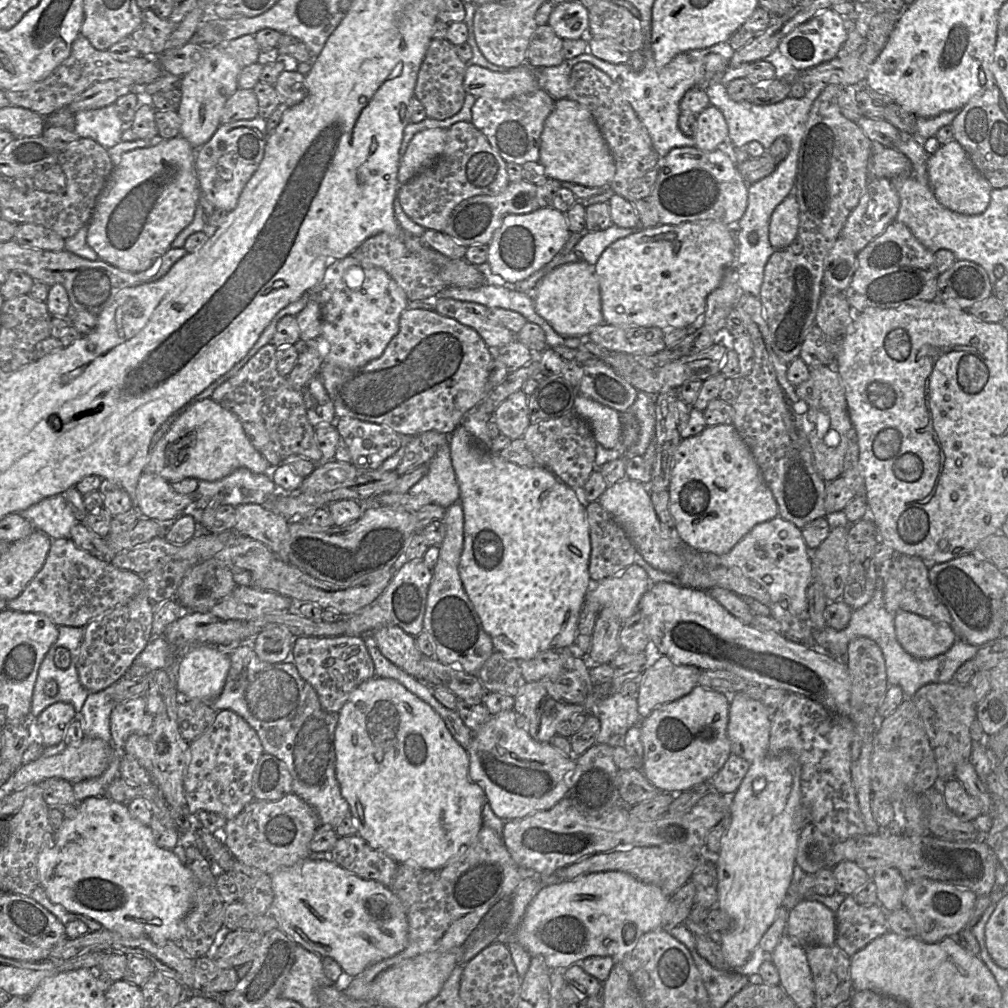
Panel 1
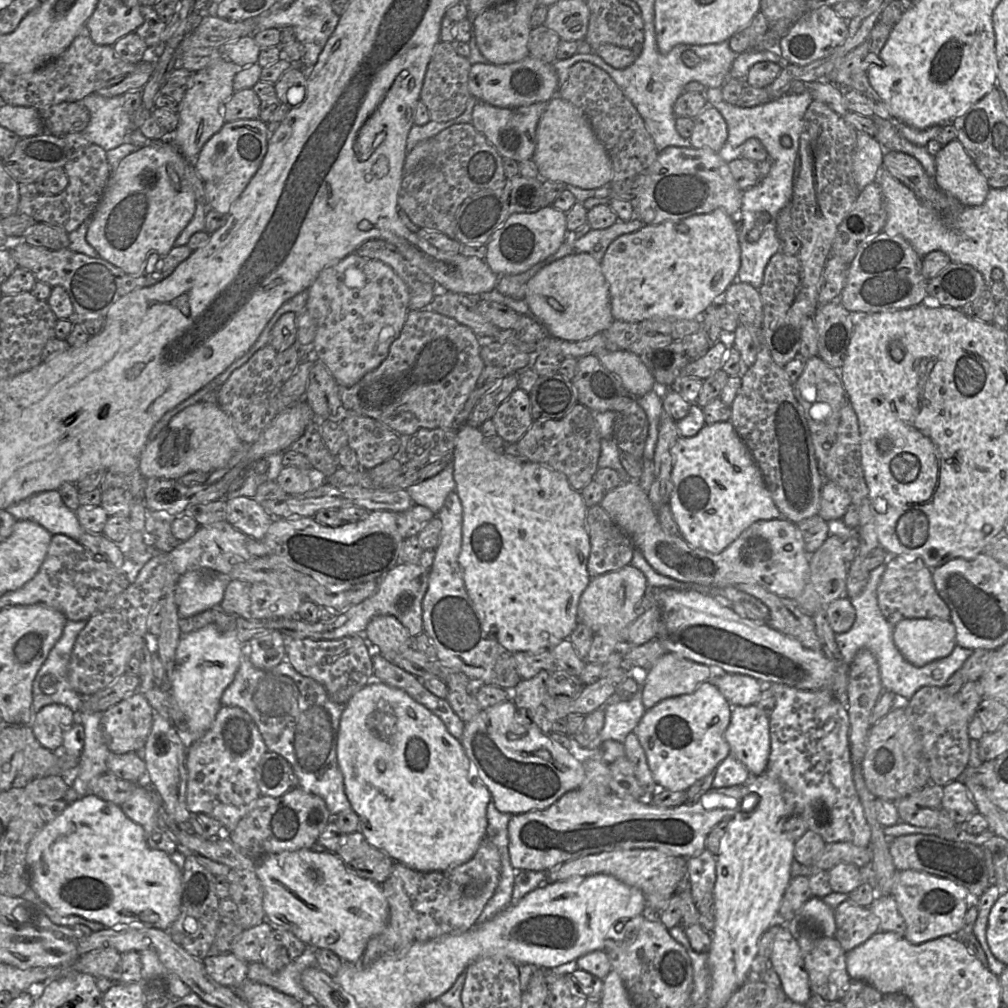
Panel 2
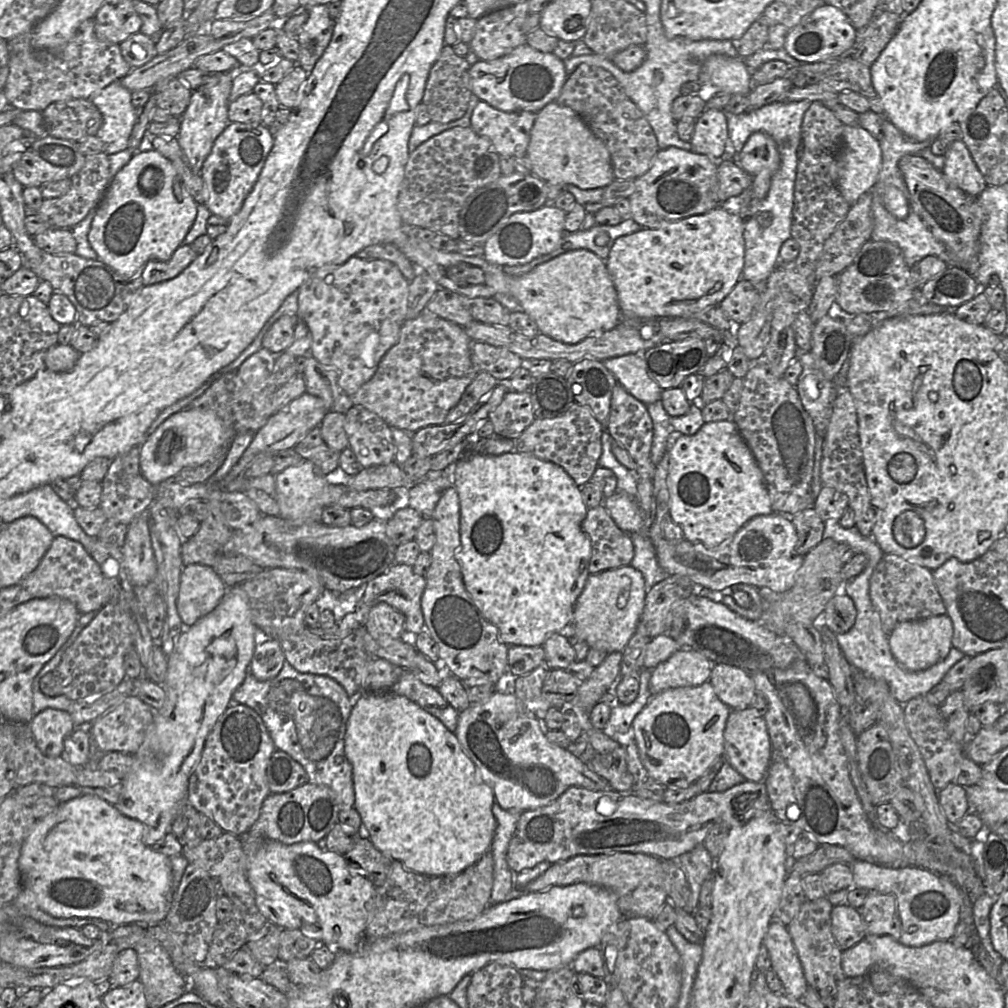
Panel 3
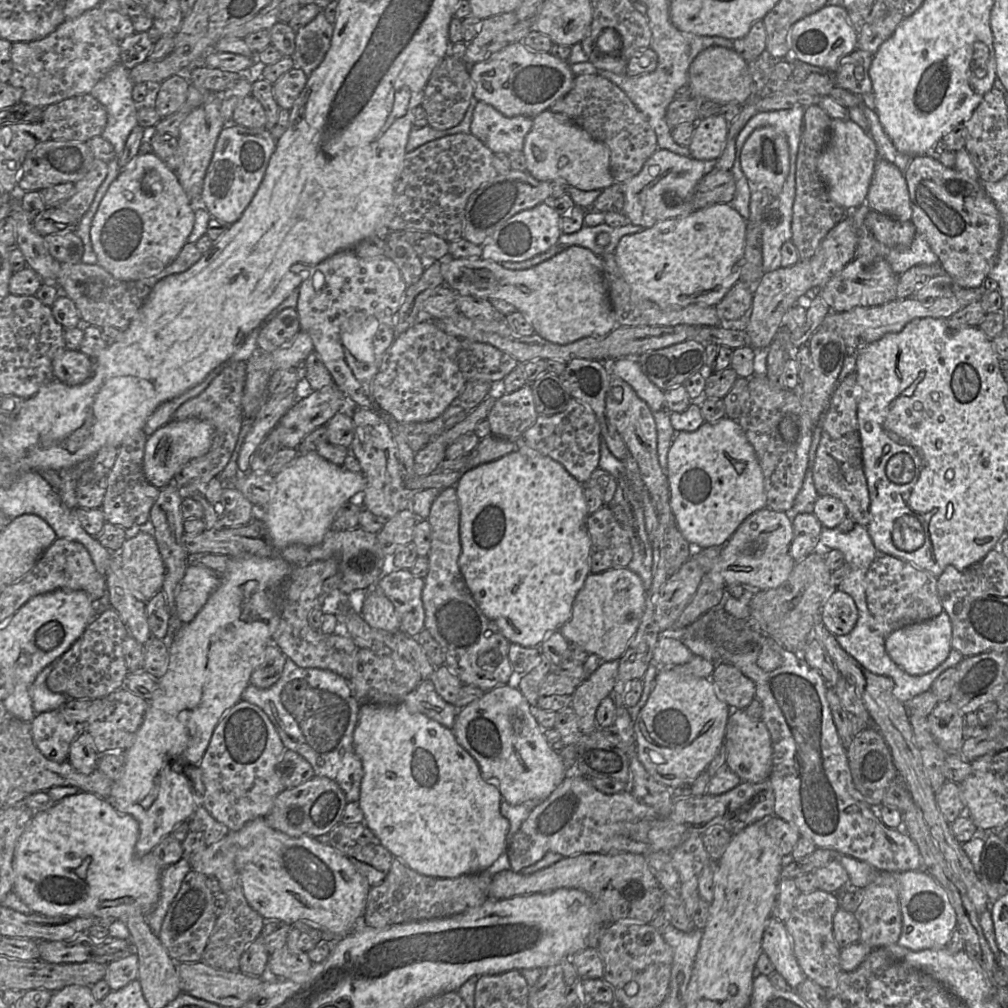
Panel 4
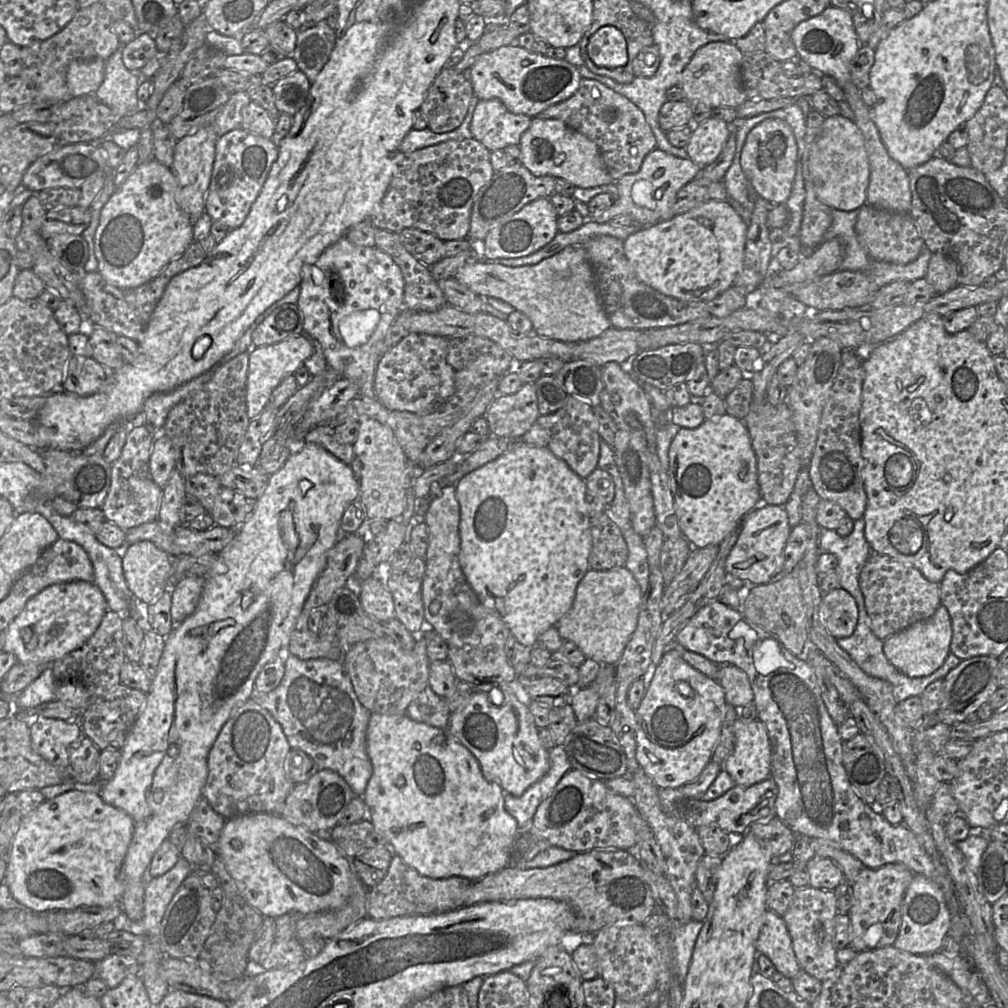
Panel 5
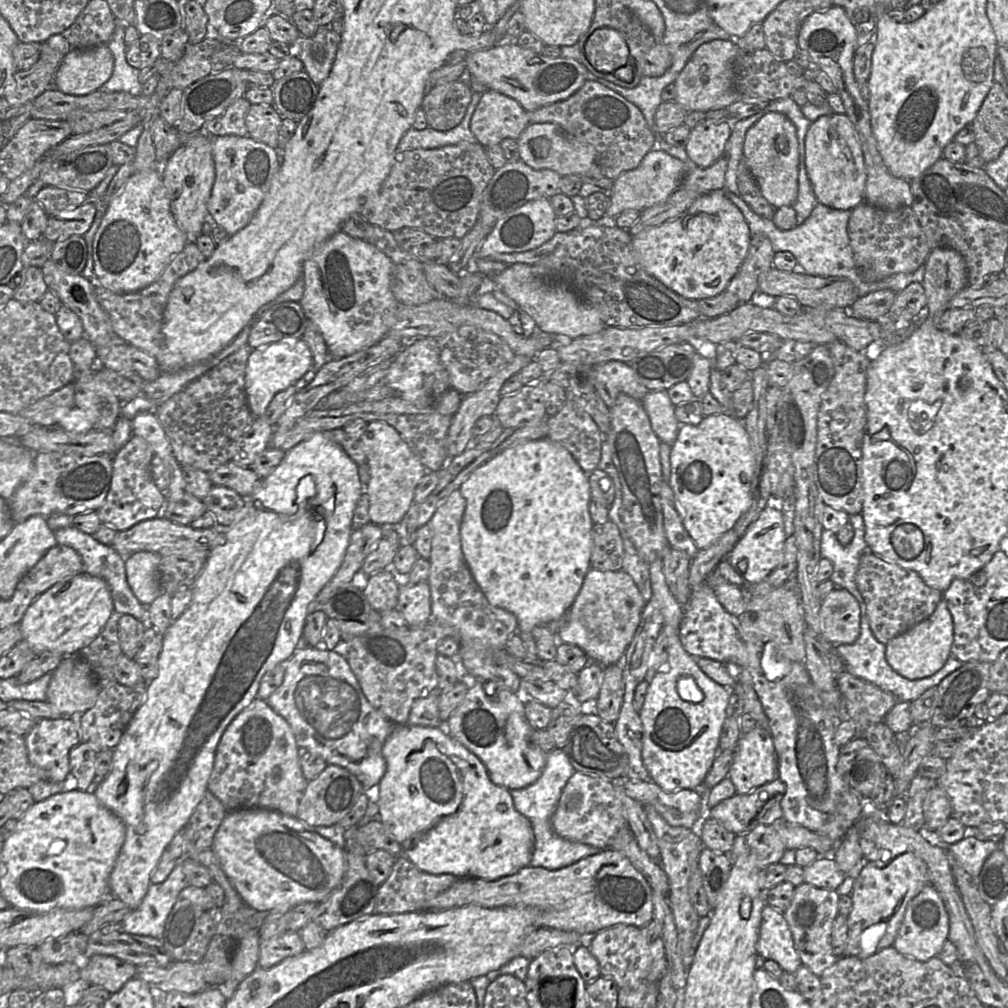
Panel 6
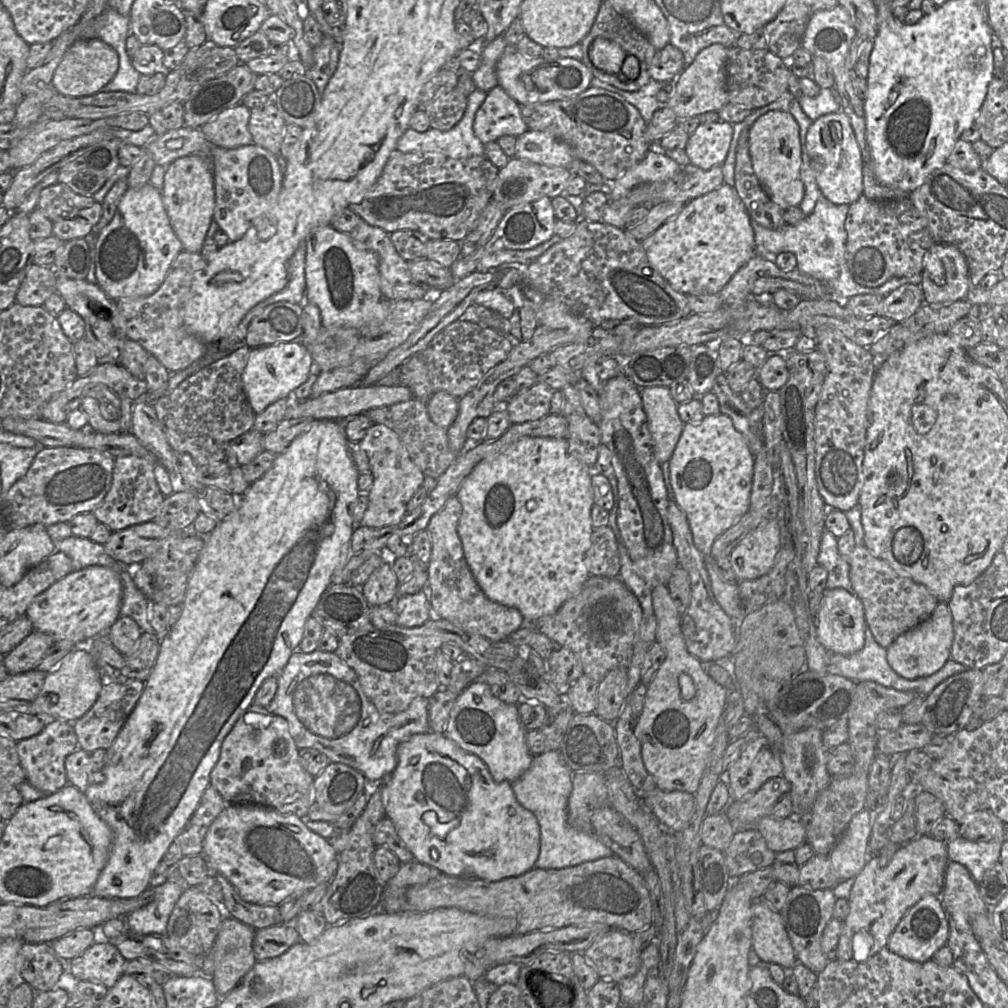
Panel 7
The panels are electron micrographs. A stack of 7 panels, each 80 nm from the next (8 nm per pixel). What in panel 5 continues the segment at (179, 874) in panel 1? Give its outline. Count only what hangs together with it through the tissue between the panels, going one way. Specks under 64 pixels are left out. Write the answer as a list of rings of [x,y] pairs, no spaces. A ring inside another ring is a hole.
[[[72,790],[60,794],[22,817],[6,857],[5,883],[13,897],[35,912],[74,910],[82,906],[107,907],[121,901],[121,867],[132,840],[134,824],[126,812],[107,804],[99,790]]]

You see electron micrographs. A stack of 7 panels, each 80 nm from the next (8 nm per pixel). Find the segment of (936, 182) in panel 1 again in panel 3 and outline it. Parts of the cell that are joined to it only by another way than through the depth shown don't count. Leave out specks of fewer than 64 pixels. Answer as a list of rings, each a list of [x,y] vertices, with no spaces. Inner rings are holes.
[[[955,141],[947,147],[942,173],[955,187],[978,197],[987,184],[976,166],[969,150],[962,141]]]

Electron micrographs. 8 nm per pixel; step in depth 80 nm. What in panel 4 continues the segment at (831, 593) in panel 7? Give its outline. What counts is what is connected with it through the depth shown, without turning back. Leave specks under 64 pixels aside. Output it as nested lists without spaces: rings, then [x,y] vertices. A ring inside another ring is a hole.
[[[841,589],[834,590],[821,610],[821,619],[835,636],[850,633],[858,620],[854,599]]]

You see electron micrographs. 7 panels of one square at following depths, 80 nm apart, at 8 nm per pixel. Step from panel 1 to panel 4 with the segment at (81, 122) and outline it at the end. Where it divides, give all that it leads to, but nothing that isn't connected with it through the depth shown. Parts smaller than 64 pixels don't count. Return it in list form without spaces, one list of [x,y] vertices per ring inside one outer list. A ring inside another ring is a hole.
[[[120,62],[90,92],[106,109],[107,123],[100,136],[112,144],[117,157],[122,153],[132,129],[138,125],[139,105],[132,97],[134,85],[130,70]]]

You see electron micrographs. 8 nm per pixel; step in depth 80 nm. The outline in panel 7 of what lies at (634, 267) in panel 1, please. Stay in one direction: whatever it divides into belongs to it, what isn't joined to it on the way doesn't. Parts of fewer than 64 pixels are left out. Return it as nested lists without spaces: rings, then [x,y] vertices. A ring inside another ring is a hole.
[[[722,184],[717,189],[688,201],[680,212],[641,241],[650,264],[670,284],[685,295],[717,294],[756,252],[754,230],[745,205],[735,187]]]

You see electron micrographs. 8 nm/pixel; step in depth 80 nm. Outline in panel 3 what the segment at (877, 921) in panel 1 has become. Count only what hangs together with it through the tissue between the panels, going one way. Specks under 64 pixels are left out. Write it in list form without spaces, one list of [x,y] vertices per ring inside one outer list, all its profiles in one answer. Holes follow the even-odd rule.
[[[848,904],[833,906],[831,926],[833,936],[842,951],[851,948],[867,935],[860,911]]]

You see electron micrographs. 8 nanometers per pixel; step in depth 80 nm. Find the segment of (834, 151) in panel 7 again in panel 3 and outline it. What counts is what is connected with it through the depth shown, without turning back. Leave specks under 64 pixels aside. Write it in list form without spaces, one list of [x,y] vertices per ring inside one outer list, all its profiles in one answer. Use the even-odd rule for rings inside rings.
[[[844,125],[842,145],[836,158],[836,185],[845,199],[853,205],[865,193],[872,191],[877,182],[882,164],[882,151],[879,140],[860,125]]]

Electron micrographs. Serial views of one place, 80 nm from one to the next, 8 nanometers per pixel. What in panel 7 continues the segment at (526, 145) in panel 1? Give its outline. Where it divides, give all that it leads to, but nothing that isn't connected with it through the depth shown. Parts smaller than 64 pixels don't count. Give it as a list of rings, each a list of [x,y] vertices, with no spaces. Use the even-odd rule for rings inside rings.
[[[500,85],[489,90],[475,114],[476,137],[485,145],[504,135],[518,137],[527,130],[519,104]]]

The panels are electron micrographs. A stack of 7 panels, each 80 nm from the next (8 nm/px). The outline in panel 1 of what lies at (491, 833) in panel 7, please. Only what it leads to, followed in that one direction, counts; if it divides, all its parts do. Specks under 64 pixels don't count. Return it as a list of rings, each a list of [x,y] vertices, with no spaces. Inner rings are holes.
[[[373,677],[360,684],[347,699],[338,713],[335,729],[335,772],[343,798],[350,807],[357,834],[374,850],[383,852],[398,864],[412,864],[425,870],[444,867],[449,861],[459,856],[477,837],[482,823],[482,808],[487,799],[484,790],[469,777],[469,755],[451,735],[443,719],[426,702],[418,698],[407,688],[391,678]]]

